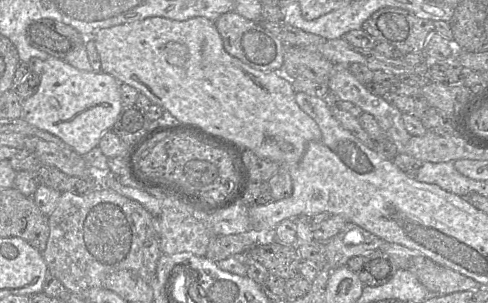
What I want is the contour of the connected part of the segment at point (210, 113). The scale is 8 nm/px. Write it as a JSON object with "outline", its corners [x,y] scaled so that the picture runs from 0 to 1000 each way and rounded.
{"outline":[[[303,56],[293,66],[254,76],[223,92],[199,99],[189,125],[205,185],[207,234],[230,248],[244,274],[262,277],[283,297],[285,307],[299,314],[314,343],[332,350],[344,363],[367,406],[393,409],[410,419],[430,442],[453,449],[484,472],[500,498],[512,495],[537,525],[557,528],[576,548],[609,538],[621,515],[629,479],[639,465],[658,459],[658,429],[641,389],[625,373],[609,343],[605,300],[598,274],[568,248],[564,234],[539,238],[527,231],[492,195],[471,182],[457,152],[455,125],[436,69],[422,56],[395,56],[379,69],[355,66],[338,56]]]}

